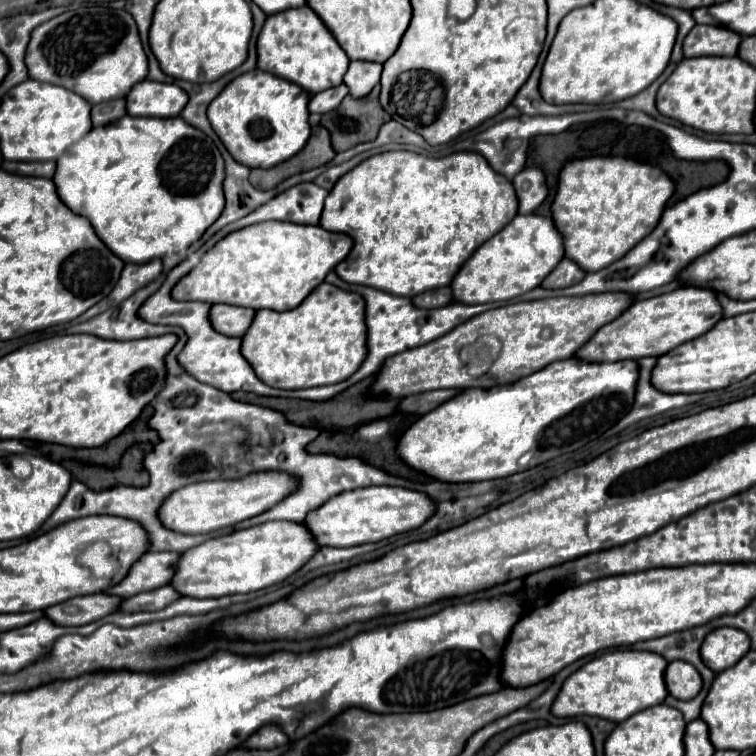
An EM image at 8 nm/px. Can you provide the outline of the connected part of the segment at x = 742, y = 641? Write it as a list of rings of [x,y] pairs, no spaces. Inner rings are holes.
[[[716,628],[702,642],[702,660],[712,672],[734,666],[750,650],[750,638],[738,628]]]

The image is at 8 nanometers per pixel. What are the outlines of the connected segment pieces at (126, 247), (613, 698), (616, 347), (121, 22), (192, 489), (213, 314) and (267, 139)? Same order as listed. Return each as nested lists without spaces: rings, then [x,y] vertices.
[[[122,116],[108,126],[92,128],[58,158],[54,184],[62,202],[90,220],[94,232],[122,262],[150,262],[168,252],[182,252],[220,218],[224,210],[224,160],[212,138],[176,118]]]
[[[638,650],[606,652],[584,664],[564,682],[556,702],[552,704],[552,714],[560,718],[586,714],[606,718],[612,722],[622,722],[640,710],[664,702],[664,698],[668,696],[664,684],[666,666],[668,662],[654,652],[638,652]]]
[[[694,286],[678,288],[668,294],[634,302],[622,316],[602,326],[598,334],[594,334],[592,340],[578,350],[576,356],[586,362],[614,362],[626,358],[638,360],[644,356],[662,356],[672,348],[712,330],[716,322],[722,320],[722,316],[722,306],[712,290]]]
[[[84,6],[68,10],[32,32],[26,52],[30,78],[64,86],[90,104],[126,98],[130,88],[148,74],[148,58],[134,18],[126,10],[106,6]]]
[[[250,472],[238,480],[214,480],[214,482],[198,482],[184,486],[176,492],[172,492],[162,508],[160,508],[160,520],[166,528],[182,532],[182,534],[206,534],[222,528],[230,528],[242,520],[254,518],[270,506],[282,502],[286,496],[292,494],[294,482],[292,474],[282,474],[282,472]]]
[[[214,304],[210,310],[210,322],[214,330],[222,332],[224,336],[238,336],[238,338],[246,334],[254,316],[256,316],[256,310],[246,310],[242,306]]]
[[[252,70],[234,78],[210,102],[208,118],[226,150],[238,162],[248,168],[274,168],[298,154],[308,142],[308,102],[310,94],[300,86],[264,70]]]

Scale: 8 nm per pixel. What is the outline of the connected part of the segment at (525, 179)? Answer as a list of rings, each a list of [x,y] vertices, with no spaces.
[[[524,168],[520,174],[516,174],[512,184],[516,188],[516,196],[520,202],[520,214],[534,212],[548,196],[546,178],[540,168]]]

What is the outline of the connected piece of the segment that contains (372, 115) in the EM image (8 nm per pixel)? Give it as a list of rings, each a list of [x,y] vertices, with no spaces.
[[[378,88],[360,100],[346,96],[342,104],[346,106],[338,106],[322,116],[322,124],[330,130],[332,148],[336,152],[344,152],[356,144],[374,140],[380,126],[390,120],[390,116],[378,104]]]

